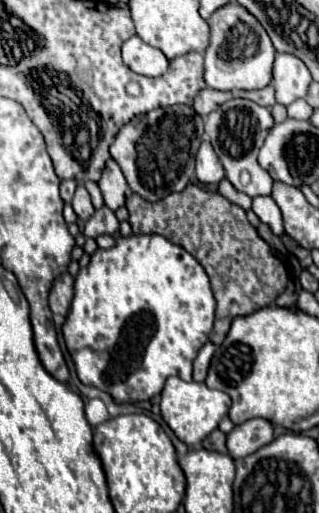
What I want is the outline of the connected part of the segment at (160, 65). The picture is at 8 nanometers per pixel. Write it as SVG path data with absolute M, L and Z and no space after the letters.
M132 36L124 42L122 60L130 70L144 76L162 76L168 70L166 56L158 48L142 42L138 36Z

